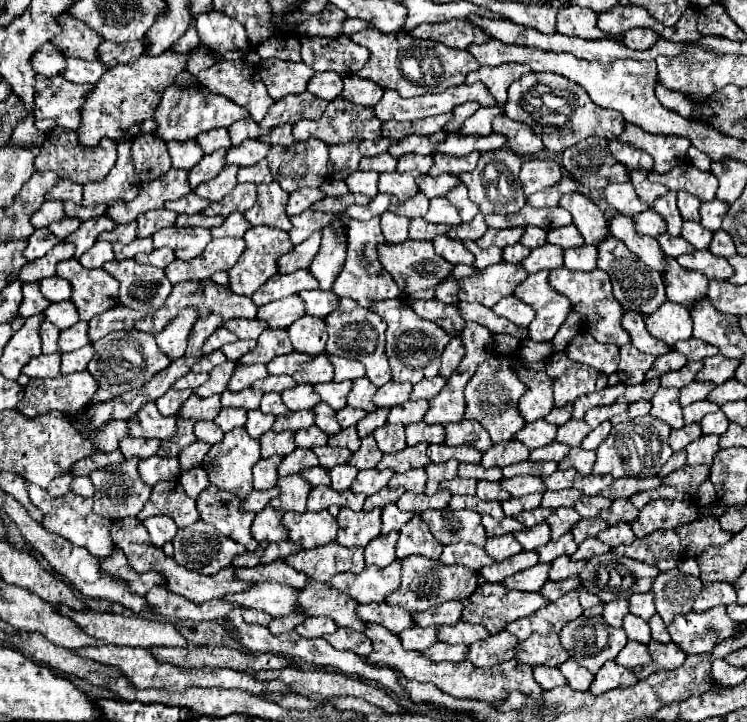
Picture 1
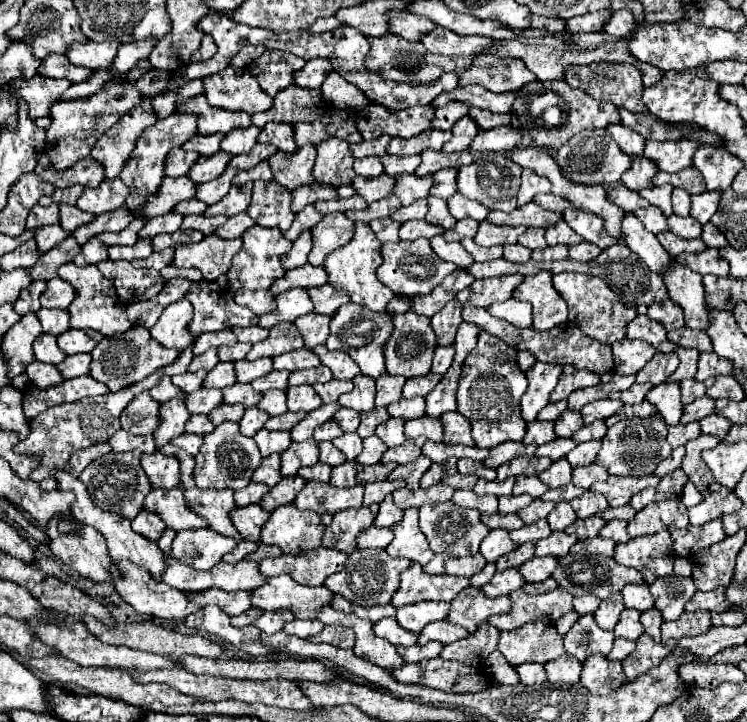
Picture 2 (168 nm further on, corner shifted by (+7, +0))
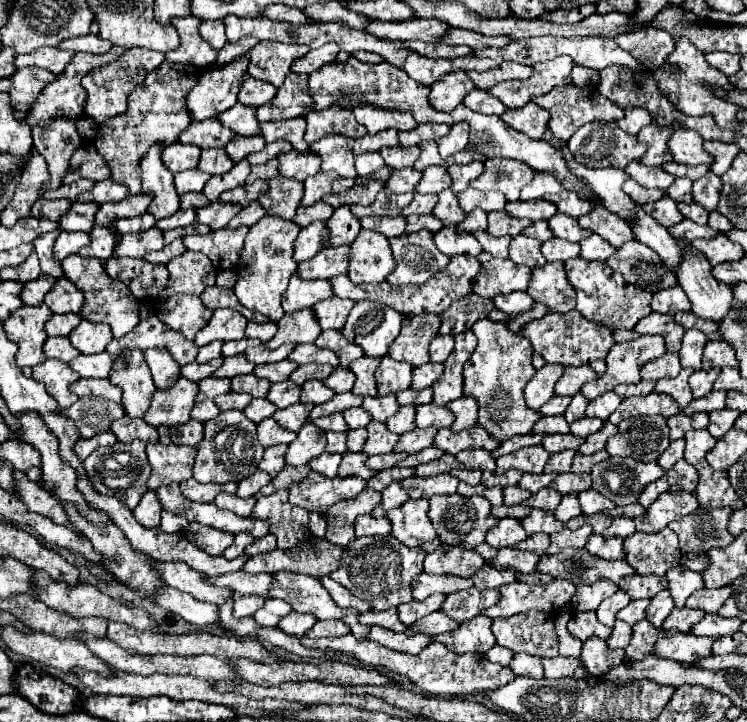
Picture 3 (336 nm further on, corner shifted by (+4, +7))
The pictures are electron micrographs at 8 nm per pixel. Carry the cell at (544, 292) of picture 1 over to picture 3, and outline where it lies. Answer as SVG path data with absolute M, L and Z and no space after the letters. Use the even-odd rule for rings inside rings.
M548 262L540 268L534 268L526 292L536 302L542 302L558 314L566 314L576 306L576 292L572 290L572 286L568 286L568 280L564 278L562 262Z

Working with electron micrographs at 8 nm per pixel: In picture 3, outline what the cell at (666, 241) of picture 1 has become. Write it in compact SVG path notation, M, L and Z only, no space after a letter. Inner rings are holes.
M682 220L678 224L674 224L672 228L668 228L670 234L678 240L686 240L686 242L692 242L696 238L714 238L716 232L710 228L710 226L700 226L700 224L694 224L694 222L688 222L688 220Z

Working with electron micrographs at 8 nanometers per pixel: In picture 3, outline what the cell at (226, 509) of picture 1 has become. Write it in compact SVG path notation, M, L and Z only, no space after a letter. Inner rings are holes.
M194 478L184 480L184 482L180 484L182 494L184 494L188 500L194 500L194 502L200 502L200 504L212 504L212 500L214 500L220 492L236 492L236 488L238 488L236 482L228 482L228 484L200 484L200 482L196 482Z

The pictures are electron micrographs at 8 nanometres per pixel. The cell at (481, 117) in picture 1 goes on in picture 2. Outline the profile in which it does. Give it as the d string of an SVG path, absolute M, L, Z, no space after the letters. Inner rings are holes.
M467 115L467 117L461 117L461 121L457 121L457 123L453 125L451 133L453 133L453 139L447 141L441 151L445 151L445 153L455 153L455 151L457 151L457 153L459 153L459 151L467 151L467 149L469 149L473 137L479 133L479 127L477 127L477 123Z

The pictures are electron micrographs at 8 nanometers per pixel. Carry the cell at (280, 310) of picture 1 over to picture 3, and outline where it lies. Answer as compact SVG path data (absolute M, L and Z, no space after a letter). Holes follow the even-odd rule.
M296 274L290 278L290 284L282 296L282 308L286 314L312 308L316 302L326 300L332 296L332 286L328 286L328 280L320 282L308 282L302 278L296 278Z

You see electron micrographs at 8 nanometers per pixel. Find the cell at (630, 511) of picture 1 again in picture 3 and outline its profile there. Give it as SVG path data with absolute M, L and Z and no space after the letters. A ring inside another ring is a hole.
M636 502L636 504L628 504L628 506L618 507L616 506L614 509L608 512L608 516L611 518L616 518L618 516L628 516L628 518L636 518L636 516L640 516L640 514L644 514L644 508Z

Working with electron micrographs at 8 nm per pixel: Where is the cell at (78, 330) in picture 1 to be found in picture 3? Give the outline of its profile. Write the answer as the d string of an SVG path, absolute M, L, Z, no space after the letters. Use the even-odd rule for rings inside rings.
M82 320L72 334L68 336L72 346L78 348L82 354L100 354L106 350L108 342L114 338L112 330L104 322L88 322Z

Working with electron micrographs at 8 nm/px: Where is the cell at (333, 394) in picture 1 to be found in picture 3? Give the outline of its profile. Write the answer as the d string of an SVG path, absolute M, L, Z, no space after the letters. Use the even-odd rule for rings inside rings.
M338 366L338 368L334 368L334 372L326 378L326 380L322 380L328 388L332 388L334 392L350 392L352 390L352 386L354 386L354 374L352 374L352 370L348 370L348 368L342 368L342 366Z

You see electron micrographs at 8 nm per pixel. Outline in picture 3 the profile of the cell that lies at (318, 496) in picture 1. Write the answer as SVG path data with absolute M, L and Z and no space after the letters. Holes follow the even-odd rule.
M310 472L308 478L290 486L290 502L306 508L308 512L324 514L338 500L352 500L366 488L362 478L326 478L318 472Z

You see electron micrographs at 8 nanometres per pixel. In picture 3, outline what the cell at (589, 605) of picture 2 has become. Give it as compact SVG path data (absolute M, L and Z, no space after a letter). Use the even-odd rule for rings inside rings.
M600 580L596 584L578 584L576 586L576 594L572 596L572 610L574 612L588 612L588 610L596 610L604 598L612 596L618 590L618 586L614 582L608 580Z

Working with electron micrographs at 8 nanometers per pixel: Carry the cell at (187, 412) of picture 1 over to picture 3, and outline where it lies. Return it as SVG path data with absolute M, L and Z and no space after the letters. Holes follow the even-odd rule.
M204 378L202 382L198 382L200 392L196 396L196 400L212 400L220 394L230 392L230 380L218 380L218 378Z

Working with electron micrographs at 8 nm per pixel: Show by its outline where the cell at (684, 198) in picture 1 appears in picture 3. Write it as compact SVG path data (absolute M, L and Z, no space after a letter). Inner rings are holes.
M676 178L666 194L672 196L672 200L676 200L676 202L690 204L692 202L692 180L688 180L688 178Z

